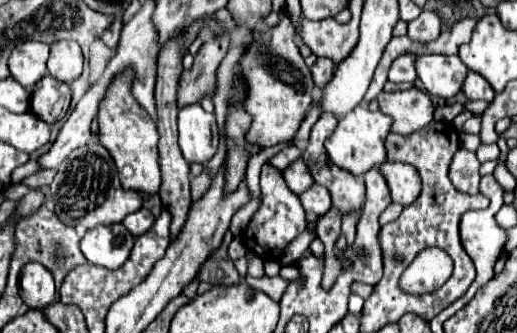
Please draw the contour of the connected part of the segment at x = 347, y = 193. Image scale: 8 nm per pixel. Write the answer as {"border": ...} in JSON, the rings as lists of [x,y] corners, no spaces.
{"border":[[[321,115],[319,121],[317,121],[317,123],[313,125],[313,129],[311,129],[309,145],[307,145],[307,149],[303,151],[303,161],[305,161],[307,167],[311,169],[311,175],[313,175],[315,183],[319,183],[319,185],[323,185],[323,187],[329,189],[331,199],[333,199],[333,207],[337,207],[337,209],[343,211],[343,213],[349,213],[349,211],[361,207],[363,195],[365,195],[365,185],[363,185],[355,175],[351,175],[349,171],[345,171],[345,169],[341,169],[341,167],[337,167],[335,163],[329,161],[329,155],[327,155],[323,143],[329,139],[329,135],[331,135],[335,129],[337,129],[337,119],[335,119],[333,115]]]}

